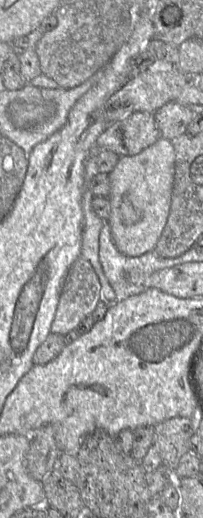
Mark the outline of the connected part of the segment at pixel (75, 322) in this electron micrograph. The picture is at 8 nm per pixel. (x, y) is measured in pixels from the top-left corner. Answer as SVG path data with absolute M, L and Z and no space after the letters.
M80 256L68 271L50 332L65 336L76 329L100 300L99 278L91 263Z

